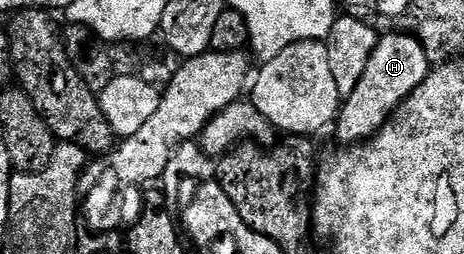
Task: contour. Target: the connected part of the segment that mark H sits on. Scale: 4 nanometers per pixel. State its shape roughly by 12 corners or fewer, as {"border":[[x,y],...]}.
{"border":[[382,33],[339,108],[344,145],[369,140],[427,77],[417,36]]}

